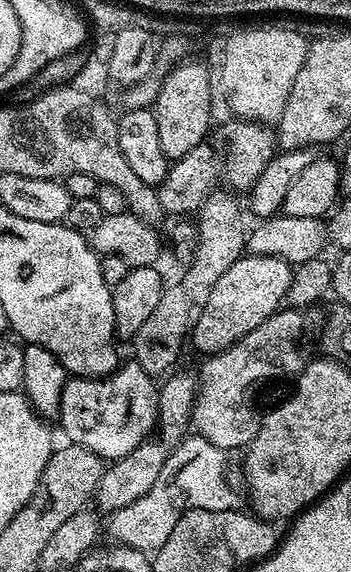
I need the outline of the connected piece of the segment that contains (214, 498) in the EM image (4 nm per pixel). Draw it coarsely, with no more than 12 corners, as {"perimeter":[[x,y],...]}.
{"perimeter":[[184,436],[110,540],[158,551],[188,509],[240,504],[227,457]]}

